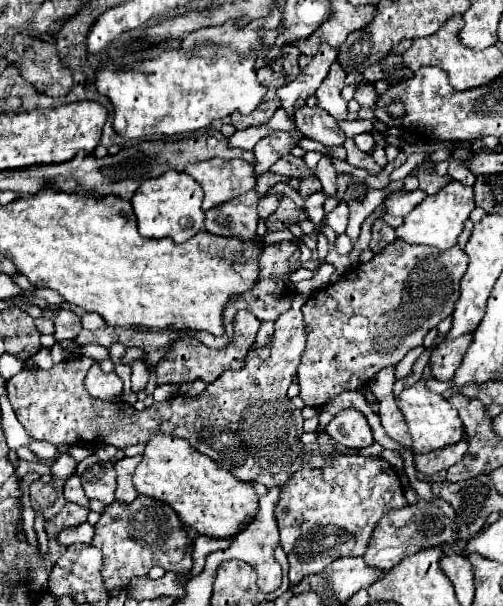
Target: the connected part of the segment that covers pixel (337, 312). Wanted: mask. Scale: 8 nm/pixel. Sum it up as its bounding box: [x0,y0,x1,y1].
[298,242,468,408]

